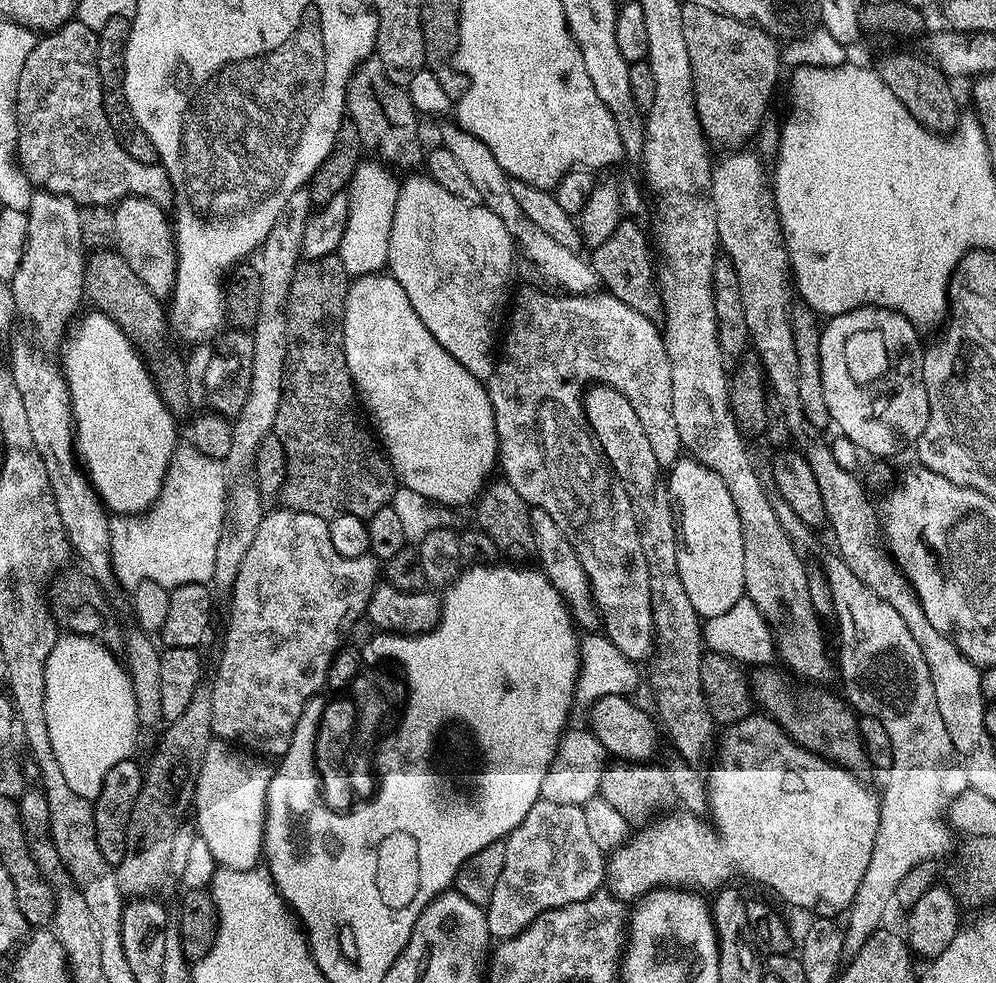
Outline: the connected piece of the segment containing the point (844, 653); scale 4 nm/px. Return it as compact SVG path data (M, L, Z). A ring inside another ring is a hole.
M831 554L824 560L824 569L822 575L828 580L830 594L833 595L833 610L834 621L840 627L840 660L838 656L838 680L844 683L843 695L846 697L847 703L861 717L869 720L877 720L882 722L886 734L890 734L890 746L892 747L892 765L886 769L888 776L884 780L884 792L882 788L882 799L880 801L880 821L878 822L878 834L874 836L874 854L870 856L870 866L866 866L866 874L862 874L862 882L858 886L858 894L854 894L854 902L850 911L847 913L846 919L848 924L843 925L844 929L844 954L845 957L851 958L856 955L856 952L862 950L862 946L869 940L873 934L881 927L880 924L884 920L884 915L888 912L888 907L893 907L896 899L896 891L898 890L898 882L902 882L902 878L906 878L906 874L910 874L910 870L914 870L914 866L918 866L927 860L937 862L943 861L942 858L952 848L952 836L954 837L953 829L950 827L946 817L948 808L959 796L969 791L968 779L966 778L966 770L962 766L960 756L954 750L954 742L950 742L950 733L946 730L946 722L942 722L942 714L938 714L938 702L934 699L934 682L930 682L930 666L926 666L926 658L922 658L922 650L918 646L918 642L914 642L914 638L910 634L910 629L906 626L906 622L902 622L898 610L894 610L894 606L882 602L882 598L878 598L878 594L874 594L874 590L870 590L870 586L866 586L866 582L856 577L854 570L850 570L850 566L846 566L846 562L839 554Z

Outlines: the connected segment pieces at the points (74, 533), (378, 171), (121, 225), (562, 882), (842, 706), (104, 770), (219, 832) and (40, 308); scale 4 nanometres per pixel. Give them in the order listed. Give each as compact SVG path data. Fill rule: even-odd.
M28 340L11 341L10 363L14 382L22 393L22 402L26 406L34 446L38 446L38 454L42 454L42 462L46 462L50 490L54 490L54 502L58 502L58 514L62 517L62 526L66 530L72 551L77 557L80 555L84 559L83 567L97 581L104 582L104 579L109 579L112 562L108 529L110 516L100 503L96 489L88 483L83 467L78 463L74 447L72 399L64 373L57 365L55 368L50 361L43 360Z
M368 158L357 166L347 186L350 214L338 255L349 277L375 275L388 267L390 226L394 226L394 206L398 206L401 186L401 181L395 180L392 175L394 172L391 167Z
M127 196L112 208L114 216L115 251L119 252L130 270L142 278L142 286L161 298L172 295L176 281L176 243L172 235L170 216L161 205L141 196Z
M539 800L538 803L530 808L530 814L526 814L526 818L507 836L503 843L506 846L506 863L502 866L502 874L498 878L498 886L494 886L494 898L490 898L490 902L486 905L488 934L493 941L510 940L522 934L522 932L542 914L546 914L550 910L558 910L562 906L570 906L576 902L589 900L605 887L606 854L598 848L597 843L593 841L593 836L589 835L589 828L586 827L586 814L584 813L583 807L579 804L563 804L562 802Z
M764 666L751 673L753 701L759 707L761 704L764 707L761 709L780 724L797 744L807 748L809 752L839 764L842 768L860 770L860 767L866 764L866 749L857 713L843 699L835 700L828 692L818 693L816 704L800 704L794 693L784 689L785 673L780 672L771 672L768 666Z
M75 634L57 635L54 642L54 650L50 650L50 658L46 658L46 731L50 734L50 746L54 748L54 758L58 760L58 767L66 777L66 783L74 794L82 794L82 798L95 802L98 794L102 790L102 782L106 782L106 774L110 774L110 769L118 766L118 762L129 759L136 748L136 735L142 732L142 725L138 718L138 706L134 702L134 686L128 675L127 669L116 661L117 653L109 648L107 644L99 639L90 636L78 636Z
M216 738L209 743L196 783L194 827L219 867L248 871L261 863L266 790L273 774L267 763L267 759L257 758L227 740Z
M36 190L26 202L26 211L28 241L22 254L22 262L18 262L18 274L14 274L10 282L12 297L16 303L17 313L21 317L24 315L36 327L37 334L46 343L59 345L66 335L66 329L81 311L80 303L83 305L86 300L84 295L86 249L80 231L81 209L68 196Z

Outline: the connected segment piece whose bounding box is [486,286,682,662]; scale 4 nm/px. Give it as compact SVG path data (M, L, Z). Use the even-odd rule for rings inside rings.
M524 286L521 292L515 293L510 304L510 315L506 320L506 331L502 336L502 351L496 361L496 368L492 371L492 377L486 381L488 397L494 410L494 426L496 437L500 443L498 468L503 479L518 490L518 494L532 508L541 508L554 518L556 525L562 530L562 534L574 546L578 554L578 562L582 562L582 570L586 570L586 578L592 587L592 600L596 603L599 619L602 621L602 632L608 636L614 644L626 656L626 658L642 662L647 661L654 651L656 635L654 634L654 618L650 606L650 574L646 574L646 557L642 555L642 542L638 538L638 526L632 513L630 502L626 498L626 490L621 488L614 479L608 461L604 459L600 445L592 436L588 428L588 419L584 417L584 401L582 399L586 389L594 384L609 384L614 390L618 390L634 406L634 414L638 414L638 422L642 422L642 430L646 430L646 438L650 438L650 446L654 446L654 454L662 466L671 466L681 459L682 445L678 438L678 430L674 426L674 414L672 413L672 387L670 386L670 358L666 354L664 337L657 321L650 318L642 318L638 310L630 310L626 302L618 302L618 298L607 294L600 296L555 296L552 292L543 292L540 286Z

